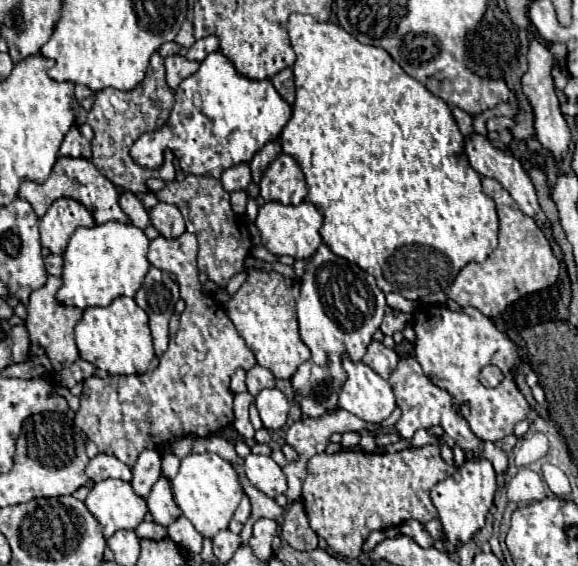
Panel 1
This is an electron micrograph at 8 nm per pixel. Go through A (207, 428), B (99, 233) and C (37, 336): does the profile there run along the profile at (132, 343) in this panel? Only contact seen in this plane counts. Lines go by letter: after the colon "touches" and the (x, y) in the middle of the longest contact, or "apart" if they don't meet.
A: touches (129, 375)
B: touches (110, 303)
C: touches (74, 334)

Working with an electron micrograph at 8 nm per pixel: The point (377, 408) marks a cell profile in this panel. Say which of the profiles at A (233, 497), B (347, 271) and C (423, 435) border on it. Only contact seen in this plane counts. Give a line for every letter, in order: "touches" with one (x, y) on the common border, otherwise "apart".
A: apart
B: touches (345, 373)
C: apart

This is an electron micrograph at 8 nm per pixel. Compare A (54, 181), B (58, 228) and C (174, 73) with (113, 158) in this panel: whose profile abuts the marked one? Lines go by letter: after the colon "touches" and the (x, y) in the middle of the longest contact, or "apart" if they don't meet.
A: touches (104, 175)
B: apart
C: touches (165, 77)

